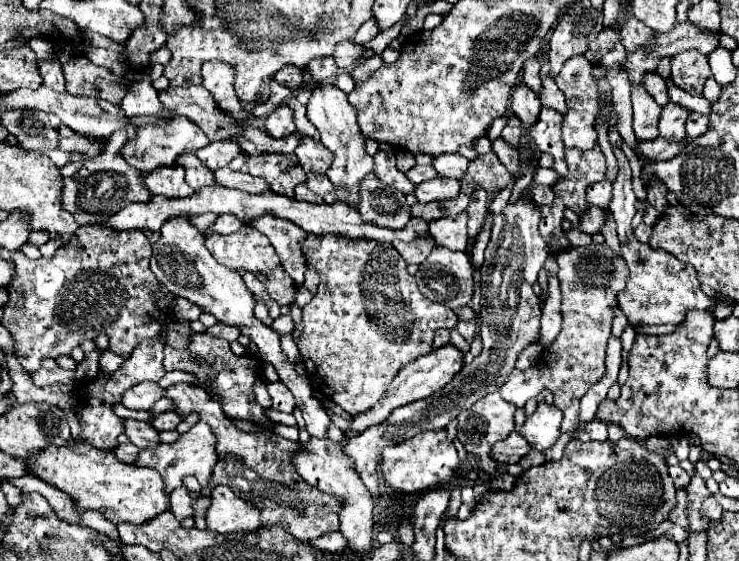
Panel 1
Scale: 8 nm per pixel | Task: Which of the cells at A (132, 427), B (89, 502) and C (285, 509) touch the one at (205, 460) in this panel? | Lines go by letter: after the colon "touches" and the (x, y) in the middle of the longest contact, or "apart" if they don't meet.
A: touches (151, 447)
B: touches (158, 473)
C: touches (215, 443)

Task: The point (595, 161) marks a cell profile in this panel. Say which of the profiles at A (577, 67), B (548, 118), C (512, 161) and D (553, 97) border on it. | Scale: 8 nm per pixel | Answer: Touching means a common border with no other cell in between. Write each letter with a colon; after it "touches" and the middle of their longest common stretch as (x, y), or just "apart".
A: touches (582, 150)
B: touches (566, 166)
C: apart
D: apart

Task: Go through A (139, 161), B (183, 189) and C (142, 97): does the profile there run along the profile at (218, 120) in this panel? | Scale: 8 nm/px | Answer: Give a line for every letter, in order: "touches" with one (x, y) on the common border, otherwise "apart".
A: touches (195, 124)
B: apart
C: touches (159, 99)

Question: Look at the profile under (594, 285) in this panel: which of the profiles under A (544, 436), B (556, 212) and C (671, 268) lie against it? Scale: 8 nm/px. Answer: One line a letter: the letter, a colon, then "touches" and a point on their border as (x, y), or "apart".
A: touches (562, 416)
B: touches (562, 250)
C: touches (626, 280)

